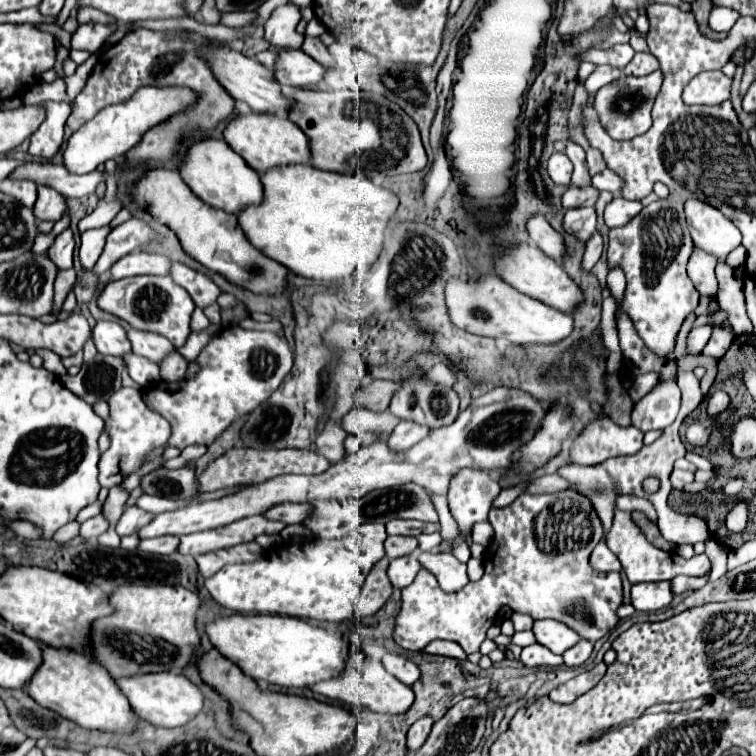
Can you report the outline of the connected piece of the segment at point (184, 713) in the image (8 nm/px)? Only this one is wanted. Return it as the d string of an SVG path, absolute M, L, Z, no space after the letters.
M164 672L164 674L144 674L144 676L126 676L118 678L116 684L130 700L130 706L138 714L138 718L162 726L162 728L178 728L194 720L204 706L204 694L202 690L192 684L184 674Z

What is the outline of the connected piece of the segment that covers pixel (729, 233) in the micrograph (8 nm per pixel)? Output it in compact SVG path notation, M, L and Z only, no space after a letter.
M688 200L684 210L696 248L716 258L724 258L736 246L740 246L742 242L740 230L714 206L700 200Z

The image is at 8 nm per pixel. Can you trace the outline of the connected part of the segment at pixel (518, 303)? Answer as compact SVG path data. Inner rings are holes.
M484 276L480 282L452 278L446 286L446 304L456 326L482 336L506 338L512 344L558 344L574 330L574 318L556 308L542 304L536 298L524 296L498 276Z

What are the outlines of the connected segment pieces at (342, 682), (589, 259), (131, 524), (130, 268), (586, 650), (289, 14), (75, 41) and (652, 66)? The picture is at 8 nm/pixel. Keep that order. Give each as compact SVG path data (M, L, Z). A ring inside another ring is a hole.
M358 648L356 654L352 654L352 662L348 664L348 674L344 674L344 678L334 678L332 682L318 682L312 690L344 704L352 704L352 706L368 708L378 714L392 714L392 716L406 714L408 708L414 704L412 688L396 680L392 674L384 670L384 666L378 660L364 656Z
M594 232L592 238L586 242L586 254L584 254L584 262L582 262L584 270L590 270L600 260L602 250L604 250L604 238L598 232Z
M128 506L116 526L116 532L120 536L126 536L126 534L134 534L140 530L140 526L144 526L148 520L152 520L154 514L138 508L138 506Z
M130 252L124 258L120 258L112 268L112 280L122 280L128 276L142 276L142 274L168 274L168 262L170 258L162 254L150 254L150 252Z
M580 640L576 646L572 646L564 652L564 664L566 666L582 666L590 658L592 648L594 648L594 644L590 640Z
M294 4L276 8L272 18L264 24L264 40L276 48L296 48L304 44L304 36L296 34L296 24L300 22L300 12Z
M80 24L78 30L72 34L70 46L72 50L86 50L90 54L96 54L102 46L104 40L116 30L114 26L98 26L98 24Z
M638 52L632 62L624 68L624 74L628 76L646 76L654 70L660 68L660 62L656 60L656 56L652 56L650 52Z

